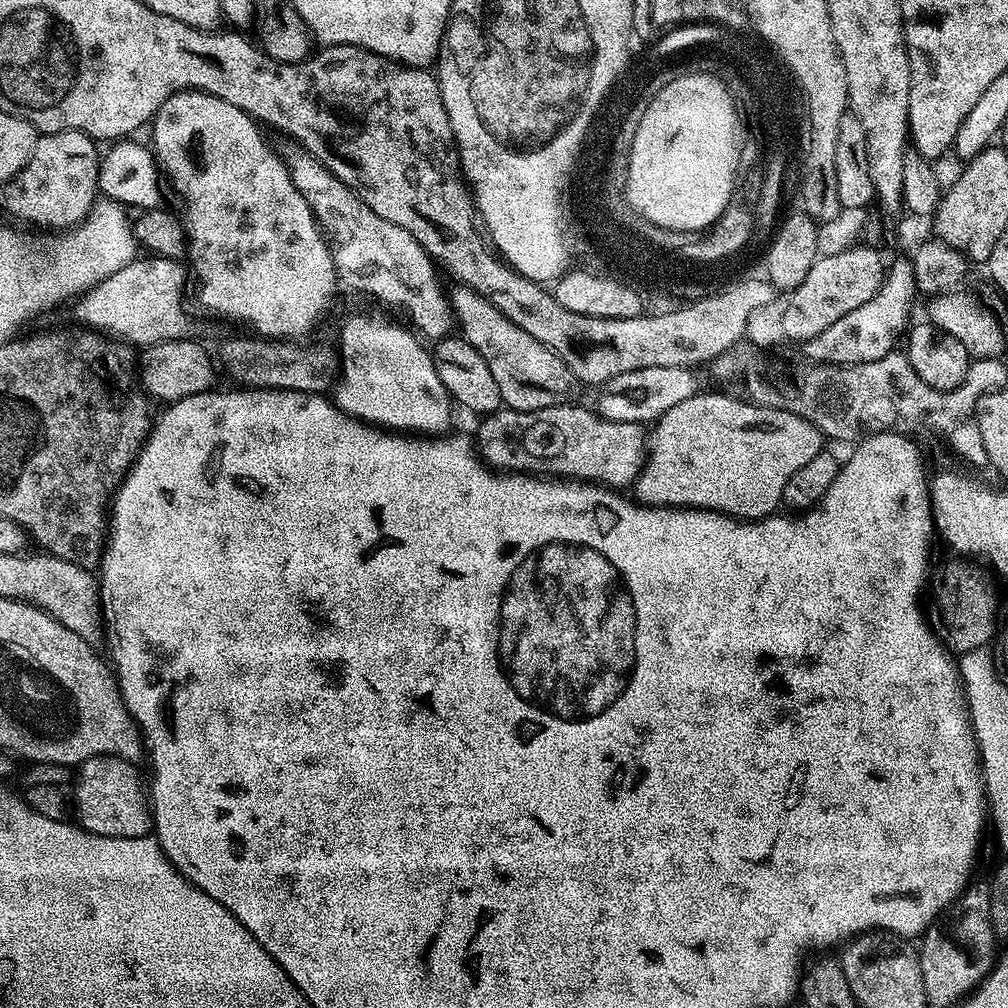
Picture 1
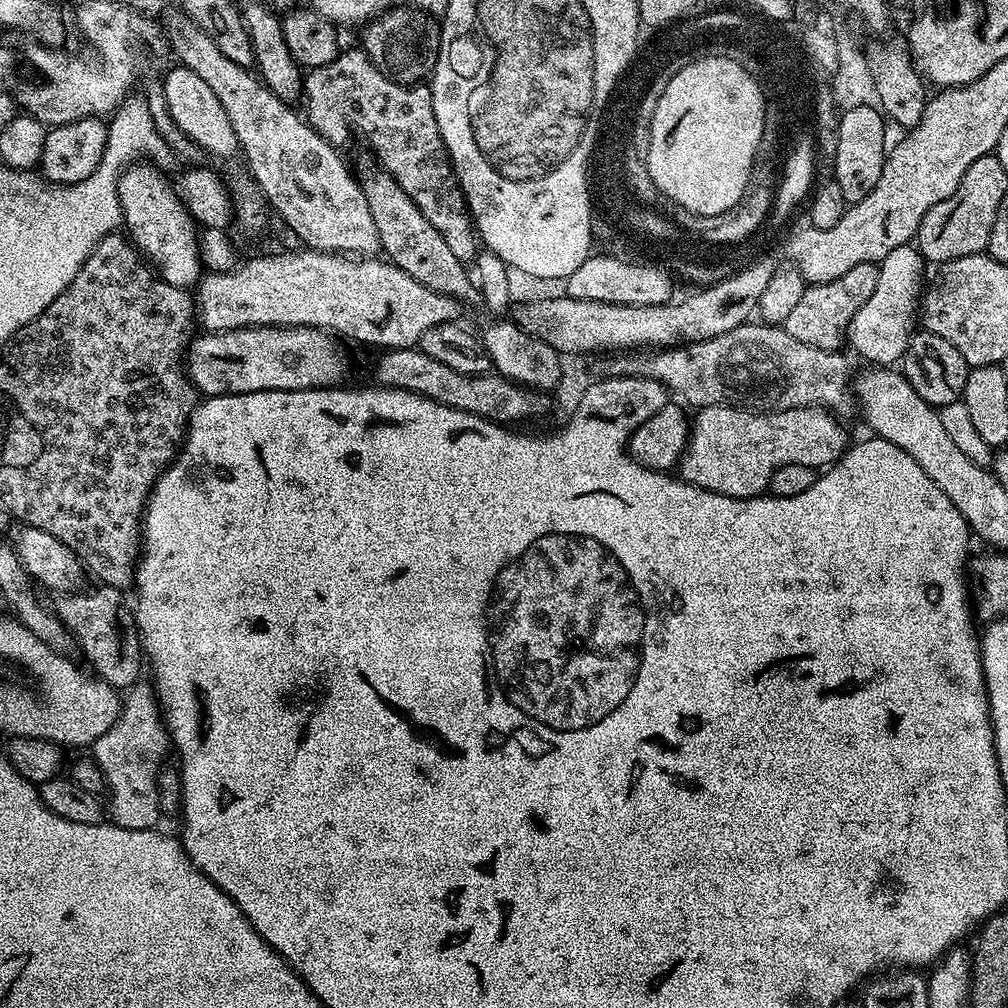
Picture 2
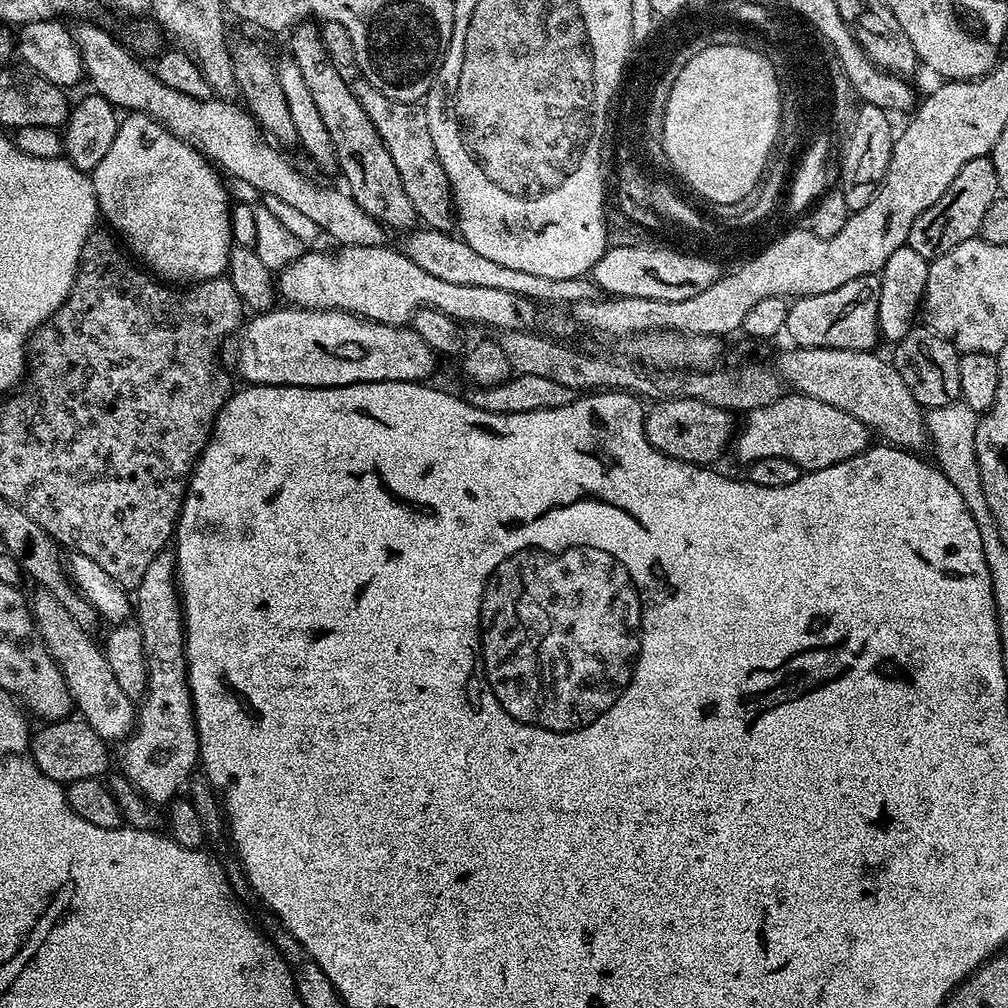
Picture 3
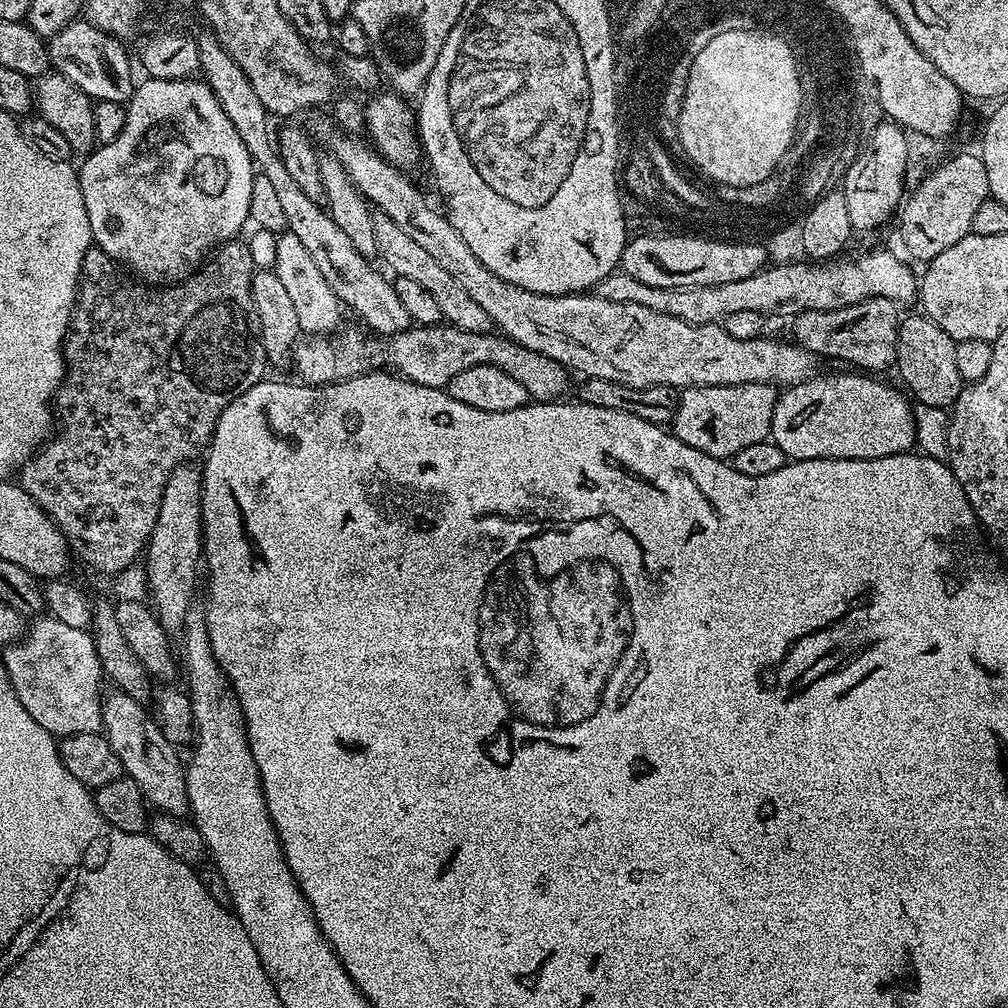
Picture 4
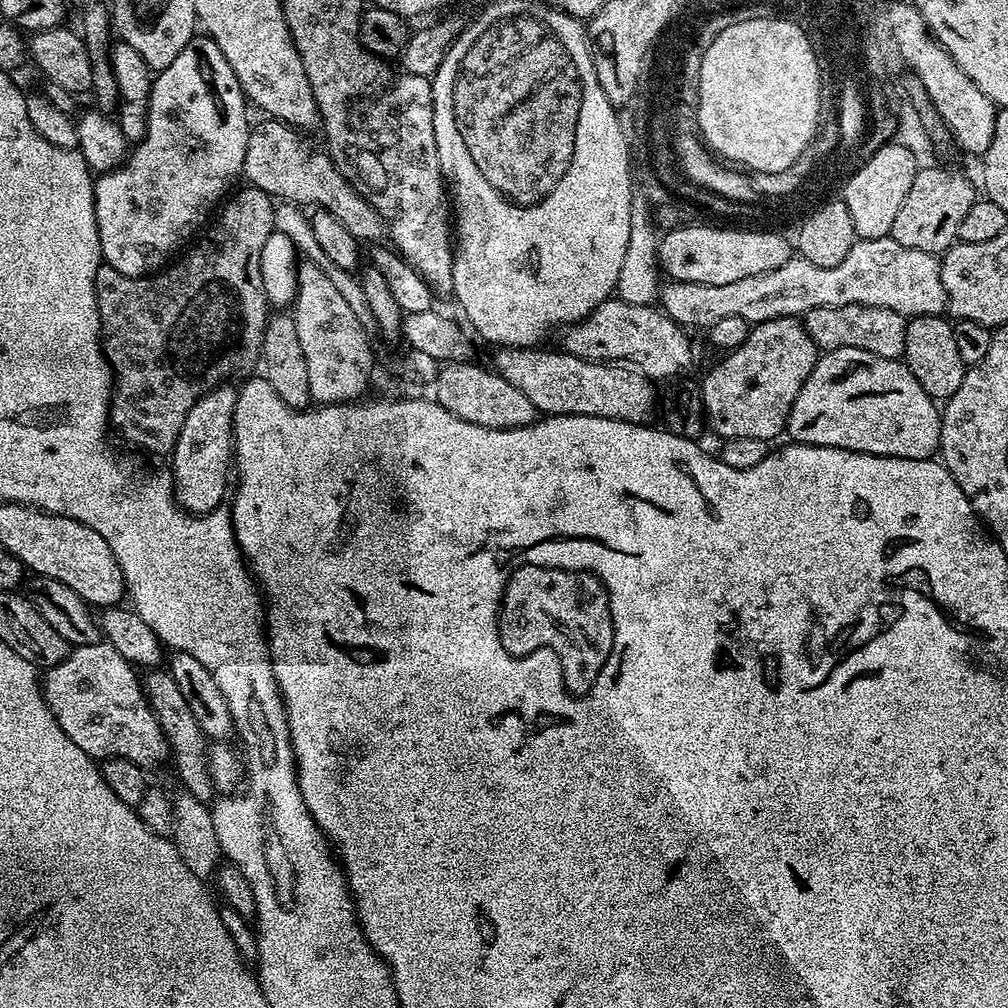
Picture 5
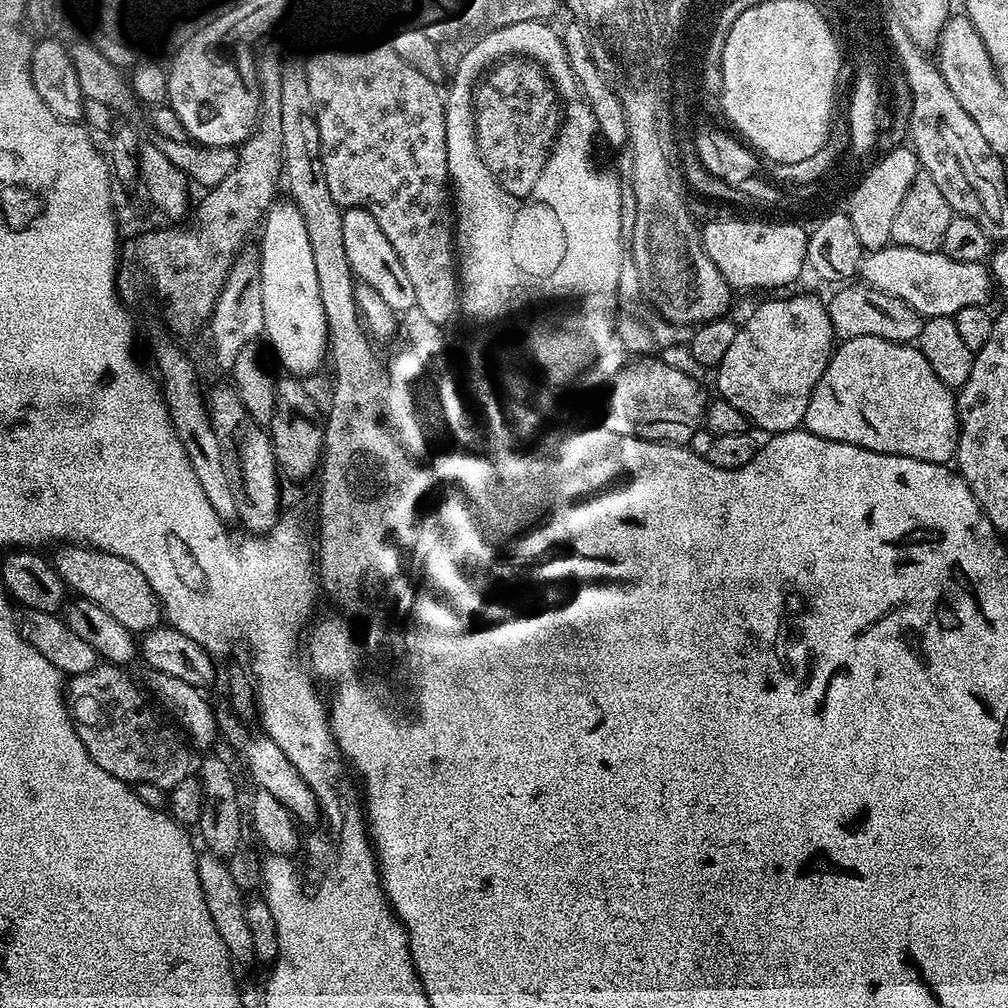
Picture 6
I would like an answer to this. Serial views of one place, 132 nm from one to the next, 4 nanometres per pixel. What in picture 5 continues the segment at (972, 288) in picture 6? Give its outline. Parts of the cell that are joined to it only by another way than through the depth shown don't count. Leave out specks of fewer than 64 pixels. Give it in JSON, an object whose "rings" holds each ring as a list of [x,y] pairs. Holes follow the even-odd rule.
{"rings":[[[883,236],[877,240],[857,239],[856,244],[850,246],[850,254],[846,254],[846,258],[838,262],[838,266],[823,268],[799,258],[789,258],[786,262],[782,262],[782,266],[778,266],[778,270],[766,270],[766,274],[738,278],[738,282],[726,282],[723,286],[672,280],[661,287],[658,304],[675,324],[688,330],[692,330],[692,327],[706,330],[721,318],[746,318],[748,324],[754,325],[783,316],[800,318],[805,312],[815,308],[833,308],[851,304],[882,306],[906,318],[938,316],[947,309],[948,295],[942,286],[940,260],[933,253],[926,250],[910,250],[910,246],[902,246],[891,236]]]}

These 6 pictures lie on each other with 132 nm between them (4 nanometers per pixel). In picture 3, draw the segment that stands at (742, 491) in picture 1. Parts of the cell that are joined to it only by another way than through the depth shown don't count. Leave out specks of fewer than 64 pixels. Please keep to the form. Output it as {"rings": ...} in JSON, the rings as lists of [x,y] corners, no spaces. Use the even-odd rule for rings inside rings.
{"rings":[[[782,394],[774,402],[756,408],[743,417],[744,425],[739,425],[734,436],[736,456],[744,466],[752,464],[758,458],[790,458],[804,472],[813,472],[823,468],[831,468],[838,462],[849,460],[860,455],[869,447],[870,430],[858,418],[830,406],[826,402],[818,402],[818,398],[810,398],[799,394]]]}

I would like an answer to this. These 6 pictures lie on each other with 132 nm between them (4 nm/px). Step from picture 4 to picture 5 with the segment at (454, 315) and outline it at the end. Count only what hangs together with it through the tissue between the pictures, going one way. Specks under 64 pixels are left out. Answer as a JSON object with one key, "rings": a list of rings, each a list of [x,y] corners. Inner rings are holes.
{"rings":[[[271,118],[265,119],[263,122],[265,124],[261,126],[260,132],[264,135],[264,140],[249,139],[246,158],[244,159],[242,176],[243,179],[248,179],[245,181],[251,187],[260,188],[280,202],[288,201],[299,206],[316,204],[312,206],[319,206],[330,214],[334,214],[334,218],[338,218],[338,222],[342,222],[342,226],[346,226],[346,230],[350,230],[350,234],[354,234],[354,238],[358,241],[376,240],[372,242],[380,242],[383,241],[380,239],[385,239],[386,225],[384,219],[380,217],[378,210],[374,210],[374,206],[370,206],[367,195],[347,175],[344,177],[340,173],[341,169],[333,162],[327,151],[311,152],[300,141],[301,133],[290,124],[283,124],[281,120]]]}

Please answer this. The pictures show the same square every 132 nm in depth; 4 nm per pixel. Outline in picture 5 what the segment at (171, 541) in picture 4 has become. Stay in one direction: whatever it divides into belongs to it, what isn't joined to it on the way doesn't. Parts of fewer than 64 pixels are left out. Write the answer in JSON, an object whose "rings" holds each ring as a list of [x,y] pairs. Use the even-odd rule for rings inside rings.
{"rings":[[[231,383],[212,388],[186,414],[182,430],[170,453],[172,468],[172,487],[176,494],[176,503],[186,512],[203,514],[212,512],[225,503],[224,491],[228,488],[228,468],[234,464],[234,441],[232,423],[236,409],[237,389]]]}

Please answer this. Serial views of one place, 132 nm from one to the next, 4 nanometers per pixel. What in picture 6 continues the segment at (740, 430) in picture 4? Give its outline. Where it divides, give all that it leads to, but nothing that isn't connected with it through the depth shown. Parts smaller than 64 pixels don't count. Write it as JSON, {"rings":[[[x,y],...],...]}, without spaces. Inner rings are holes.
{"rings":[[[792,296],[789,300],[768,300],[765,304],[760,304],[753,310],[752,317],[745,324],[741,323],[737,327],[733,344],[728,347],[722,362],[714,369],[716,388],[720,391],[717,392],[719,399],[730,402],[730,406],[734,406],[734,410],[742,410],[742,414],[747,418],[749,425],[753,429],[761,428],[764,434],[797,431],[804,423],[806,406],[810,406],[810,394],[814,394],[814,386],[818,386],[818,378],[822,378],[822,374],[830,362],[833,351],[834,333],[832,331],[832,323],[830,322],[830,314],[823,299],[820,301],[816,296]]]}

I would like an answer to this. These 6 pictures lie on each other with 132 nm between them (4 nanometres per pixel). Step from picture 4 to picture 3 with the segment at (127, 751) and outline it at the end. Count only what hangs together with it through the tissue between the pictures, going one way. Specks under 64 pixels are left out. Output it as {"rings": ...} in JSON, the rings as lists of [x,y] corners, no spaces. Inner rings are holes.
{"rings":[[[37,587],[35,591],[36,593],[31,593],[30,596],[32,617],[36,619],[36,629],[40,631],[48,652],[56,659],[56,664],[62,670],[64,680],[68,683],[68,693],[72,695],[75,711],[105,742],[123,741],[132,735],[138,712],[134,707],[134,701],[122,691],[122,686],[118,686],[118,682],[114,682],[114,670],[110,670],[110,662],[106,658],[103,647],[97,641],[95,644],[92,641],[93,637],[84,632],[82,626],[74,622],[74,618],[70,618],[70,613],[64,609],[62,602],[58,602],[58,598],[54,598],[54,594],[50,594],[42,587]]]}

